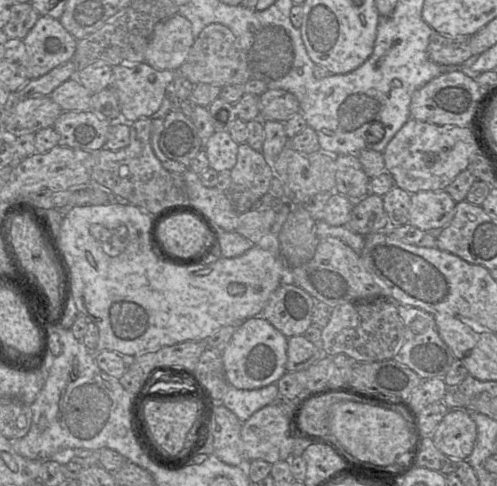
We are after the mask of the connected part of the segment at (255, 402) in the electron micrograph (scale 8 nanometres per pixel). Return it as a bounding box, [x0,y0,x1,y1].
[220,383,279,422]

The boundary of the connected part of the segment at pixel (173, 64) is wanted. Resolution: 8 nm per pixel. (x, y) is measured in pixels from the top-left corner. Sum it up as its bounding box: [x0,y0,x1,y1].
[144,13,194,71]

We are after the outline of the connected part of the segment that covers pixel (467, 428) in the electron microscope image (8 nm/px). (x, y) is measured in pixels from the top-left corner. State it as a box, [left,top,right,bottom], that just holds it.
[430,409,477,460]

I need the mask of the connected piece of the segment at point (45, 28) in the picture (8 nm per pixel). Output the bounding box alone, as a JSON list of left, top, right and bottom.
[22,16,77,80]

